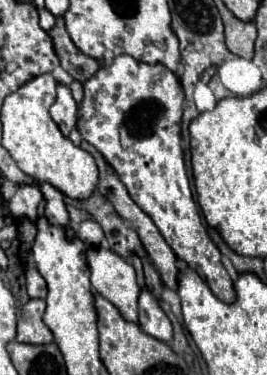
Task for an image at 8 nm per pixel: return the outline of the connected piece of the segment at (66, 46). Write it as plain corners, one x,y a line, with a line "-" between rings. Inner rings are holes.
56,17
54,27
48,31
48,35
54,39
54,51
60,59
60,65
72,75
74,81
80,81
82,85
86,83
86,79
90,79
90,75
94,75
94,71
98,71
100,63
88,55
84,55
82,51
78,51
78,47
74,47
68,31
66,31
66,23
64,17

